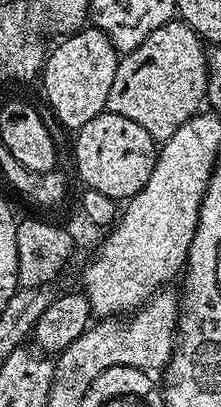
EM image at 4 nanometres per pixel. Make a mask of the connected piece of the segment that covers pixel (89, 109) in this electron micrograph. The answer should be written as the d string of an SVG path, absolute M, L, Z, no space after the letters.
M84 26L78 32L70 33L66 37L64 44L53 47L46 53L46 60L41 73L41 83L43 82L43 92L47 95L47 104L51 107L51 112L71 130L77 130L85 126L85 122L93 122L97 114L105 111L109 102L109 89L113 87L113 74L117 74L120 53L116 52L113 42L104 34L100 28L94 26Z

